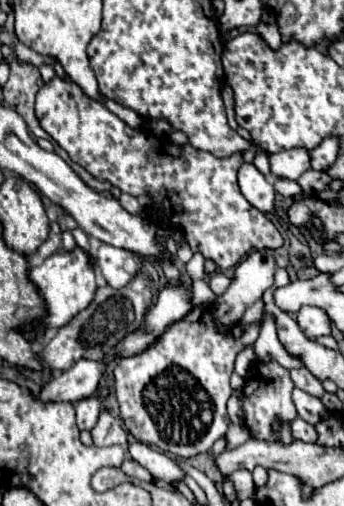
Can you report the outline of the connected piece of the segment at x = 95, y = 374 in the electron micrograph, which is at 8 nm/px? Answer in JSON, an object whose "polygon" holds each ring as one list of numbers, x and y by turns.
{"polygon":[[80,360,70,370,44,384,36,398,42,402,78,402,88,398,98,390,104,368,104,362]]}

